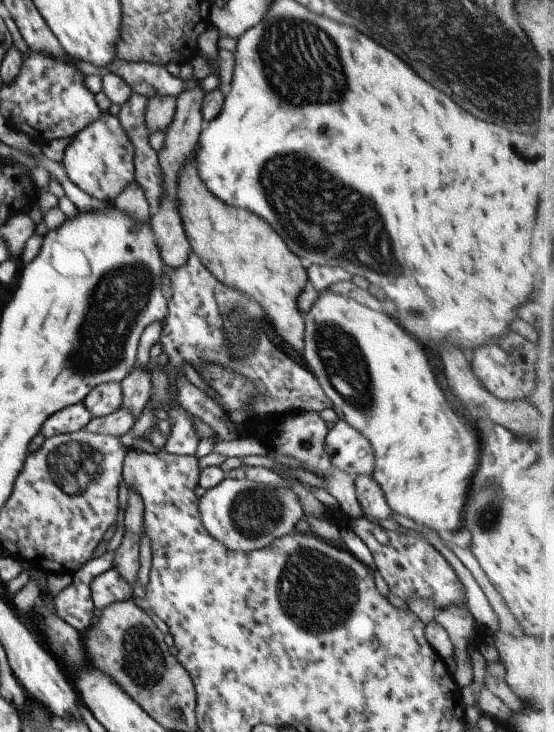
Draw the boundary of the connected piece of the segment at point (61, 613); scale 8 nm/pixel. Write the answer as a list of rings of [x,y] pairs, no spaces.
[[[105,552],[100,558],[84,563],[72,575],[72,584],[60,590],[54,598],[54,614],[74,626],[78,632],[86,634],[92,628],[94,602],[90,584],[96,576],[112,568],[114,552]]]

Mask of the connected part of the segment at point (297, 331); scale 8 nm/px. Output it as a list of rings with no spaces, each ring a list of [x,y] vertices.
[[[192,162],[190,166],[186,166],[184,174],[182,174],[182,184],[180,184],[180,176],[178,176],[178,212],[184,224],[184,232],[188,237],[188,242],[194,253],[200,258],[200,262],[210,270],[220,280],[222,284],[248,294],[250,298],[254,298],[266,312],[268,323],[274,326],[278,336],[285,340],[296,352],[302,354],[305,346],[305,324],[304,313],[300,312],[296,299],[300,293],[307,290],[310,286],[309,278],[306,272],[306,264],[302,259],[293,253],[280,235],[266,222],[264,218],[256,216],[250,210],[244,208],[236,208],[236,206],[228,206],[224,204],[220,198],[216,198],[202,182],[198,172],[196,172],[196,164]]]

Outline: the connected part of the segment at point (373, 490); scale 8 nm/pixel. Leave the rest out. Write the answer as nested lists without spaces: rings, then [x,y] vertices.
[[[357,476],[355,490],[364,517],[370,522],[379,524],[380,520],[386,520],[393,515],[381,486],[371,476]]]

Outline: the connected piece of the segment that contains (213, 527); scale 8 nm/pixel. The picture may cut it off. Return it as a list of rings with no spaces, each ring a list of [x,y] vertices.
[[[248,478],[221,480],[200,497],[198,510],[208,534],[232,552],[252,552],[270,546],[275,538],[296,532],[296,524],[306,516],[298,495],[290,486],[280,486],[274,491],[270,486],[256,484]]]

